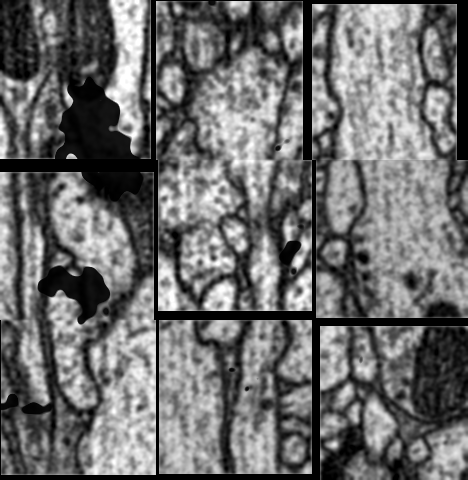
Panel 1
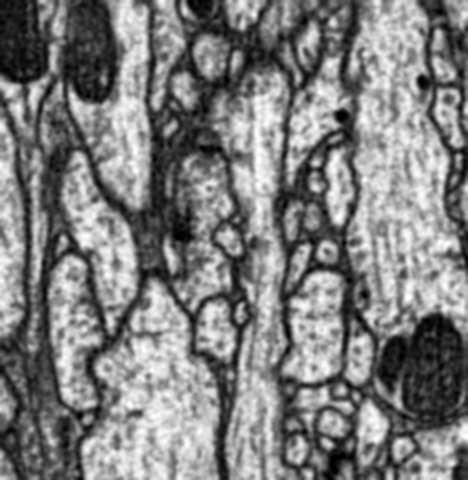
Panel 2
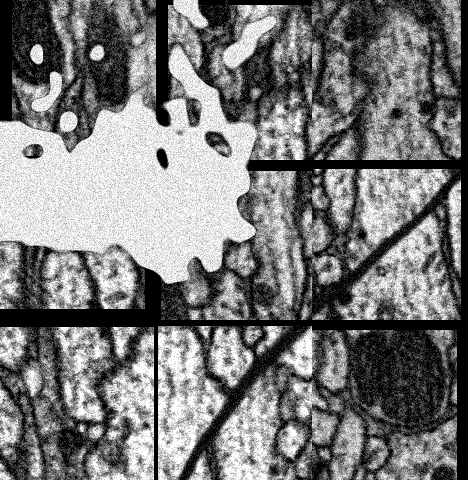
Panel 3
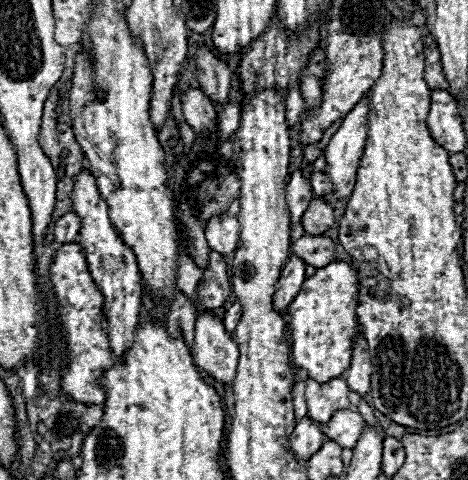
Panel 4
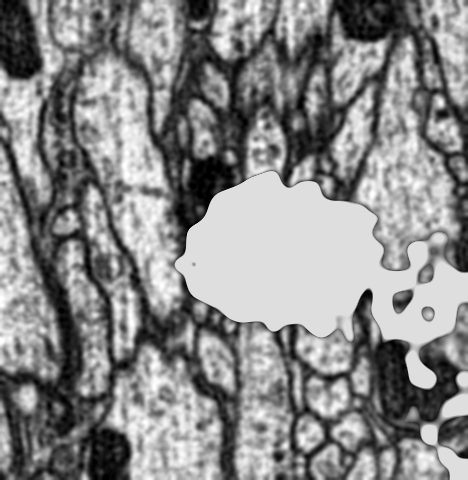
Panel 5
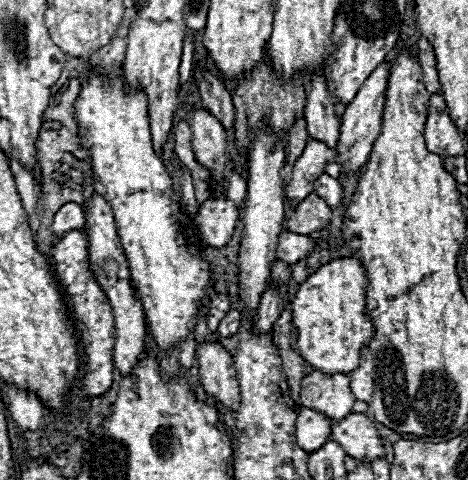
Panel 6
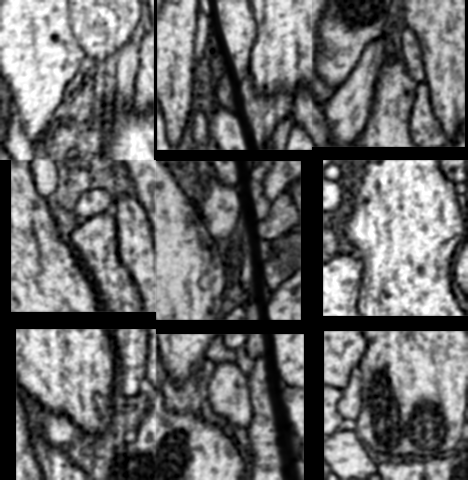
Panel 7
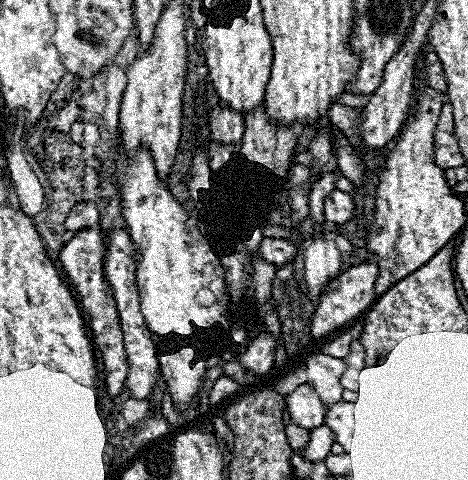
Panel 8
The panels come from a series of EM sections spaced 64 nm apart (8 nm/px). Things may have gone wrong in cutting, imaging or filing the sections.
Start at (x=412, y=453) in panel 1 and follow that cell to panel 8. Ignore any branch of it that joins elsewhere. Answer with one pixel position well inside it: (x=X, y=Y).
(x=339, y=464)

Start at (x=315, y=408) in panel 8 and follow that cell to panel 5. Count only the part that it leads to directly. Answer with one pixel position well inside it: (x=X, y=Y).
(x=310, y=435)

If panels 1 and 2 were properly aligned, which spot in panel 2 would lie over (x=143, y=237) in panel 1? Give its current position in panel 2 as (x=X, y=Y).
(x=146, y=226)

